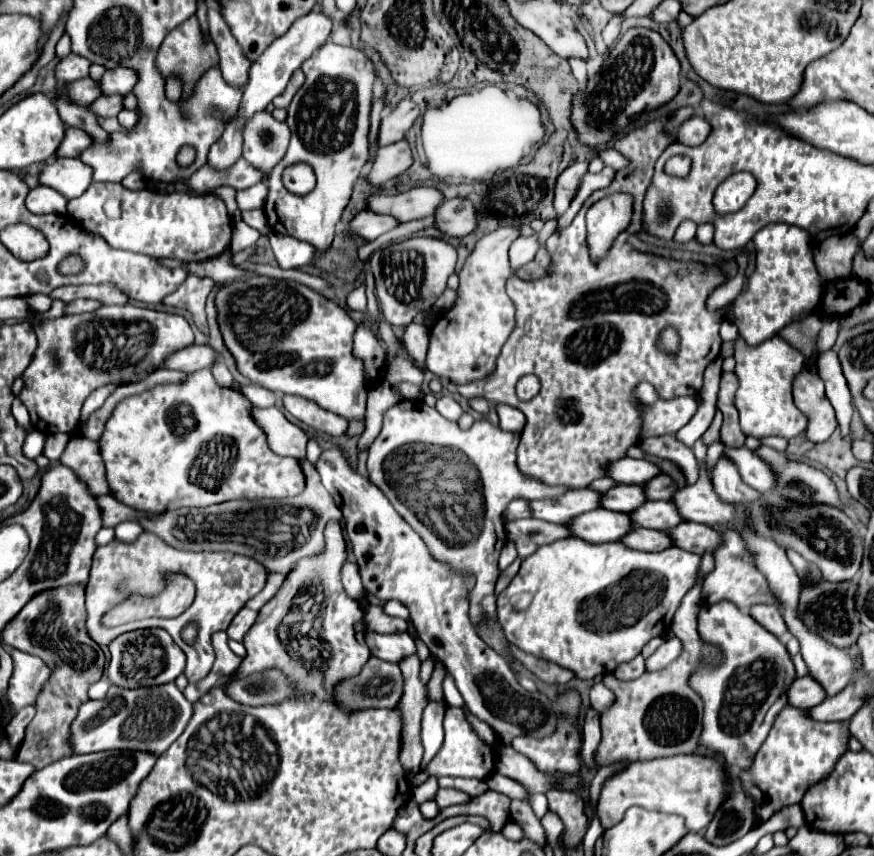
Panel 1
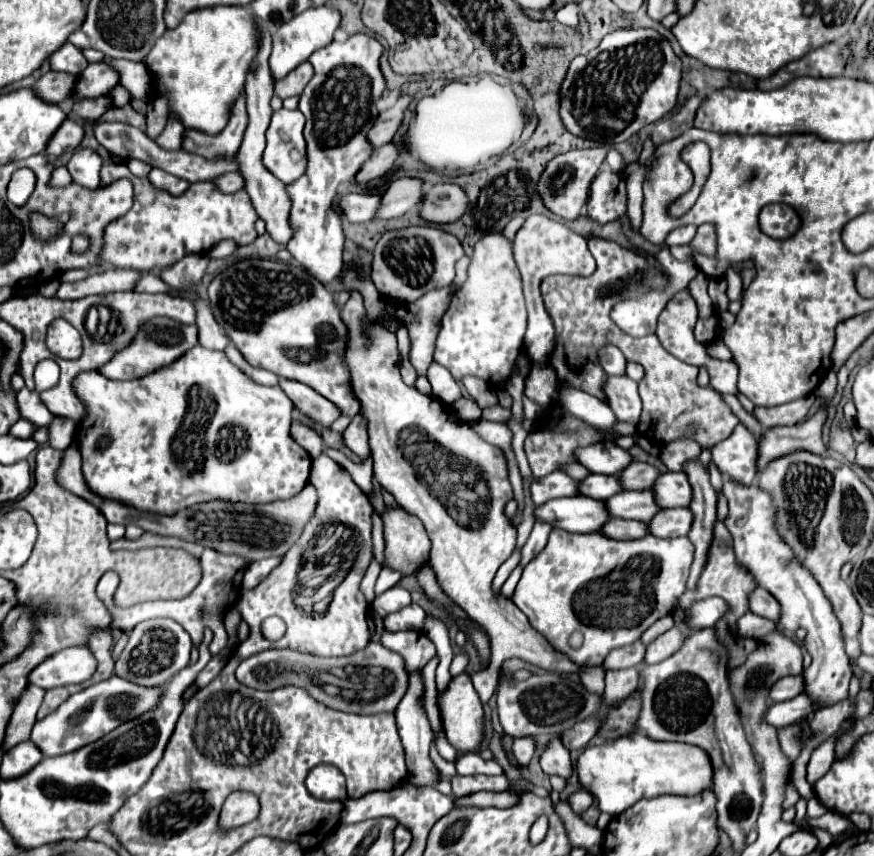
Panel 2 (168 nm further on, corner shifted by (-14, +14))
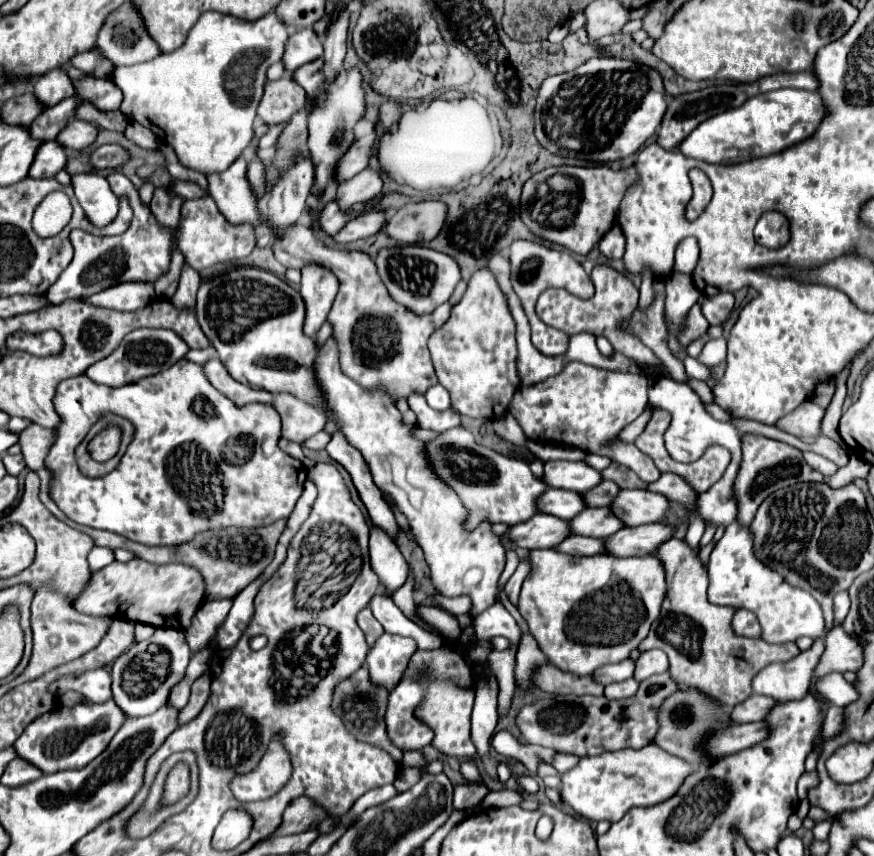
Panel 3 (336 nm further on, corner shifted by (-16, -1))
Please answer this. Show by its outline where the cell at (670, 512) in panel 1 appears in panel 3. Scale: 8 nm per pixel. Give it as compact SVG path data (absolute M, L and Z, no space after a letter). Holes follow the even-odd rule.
M586 508L570 520L572 534L578 536L592 536L592 538L608 538L624 528L624 522L612 512L612 508Z

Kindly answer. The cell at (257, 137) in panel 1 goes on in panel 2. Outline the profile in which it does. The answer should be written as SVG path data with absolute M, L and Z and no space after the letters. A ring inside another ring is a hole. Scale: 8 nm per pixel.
M280 109L274 111L266 133L264 165L284 185L294 183L306 171L306 143L304 143L302 113Z

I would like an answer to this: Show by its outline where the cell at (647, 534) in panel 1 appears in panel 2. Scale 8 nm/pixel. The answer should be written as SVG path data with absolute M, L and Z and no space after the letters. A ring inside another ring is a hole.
M610 519L606 521L606 525L602 525L602 531L598 533L606 533L606 537L614 537L614 539L638 539L646 533L646 523L640 521L622 521L622 519Z

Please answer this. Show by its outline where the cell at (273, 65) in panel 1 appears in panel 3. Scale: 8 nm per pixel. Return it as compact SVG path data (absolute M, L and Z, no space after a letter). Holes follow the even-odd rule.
M304 28L294 32L288 42L286 42L286 52L284 52L284 68L288 74L292 74L296 68L302 64L308 64L312 60L318 60L322 56L322 40L312 28Z

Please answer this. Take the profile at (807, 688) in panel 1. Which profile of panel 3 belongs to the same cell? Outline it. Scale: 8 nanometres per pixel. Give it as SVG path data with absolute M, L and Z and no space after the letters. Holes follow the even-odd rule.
M750 696L746 702L738 704L730 718L732 722L756 722L756 720L764 720L770 712L770 708L774 708L778 704L778 700L772 700L772 696Z

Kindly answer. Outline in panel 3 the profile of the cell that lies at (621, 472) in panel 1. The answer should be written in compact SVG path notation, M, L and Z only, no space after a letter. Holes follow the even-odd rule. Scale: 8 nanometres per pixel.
M556 460L544 464L544 482L550 484L550 488L588 492L588 488L594 488L602 482L602 472L586 462Z

